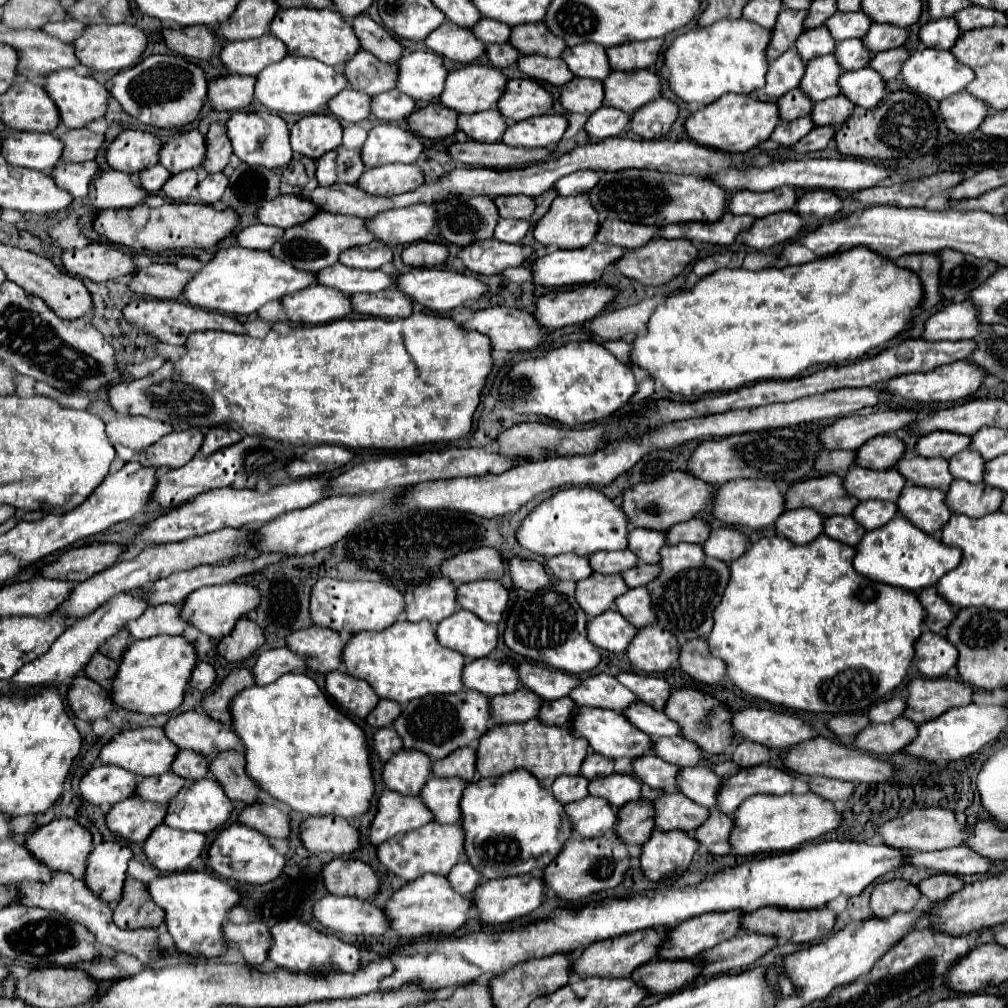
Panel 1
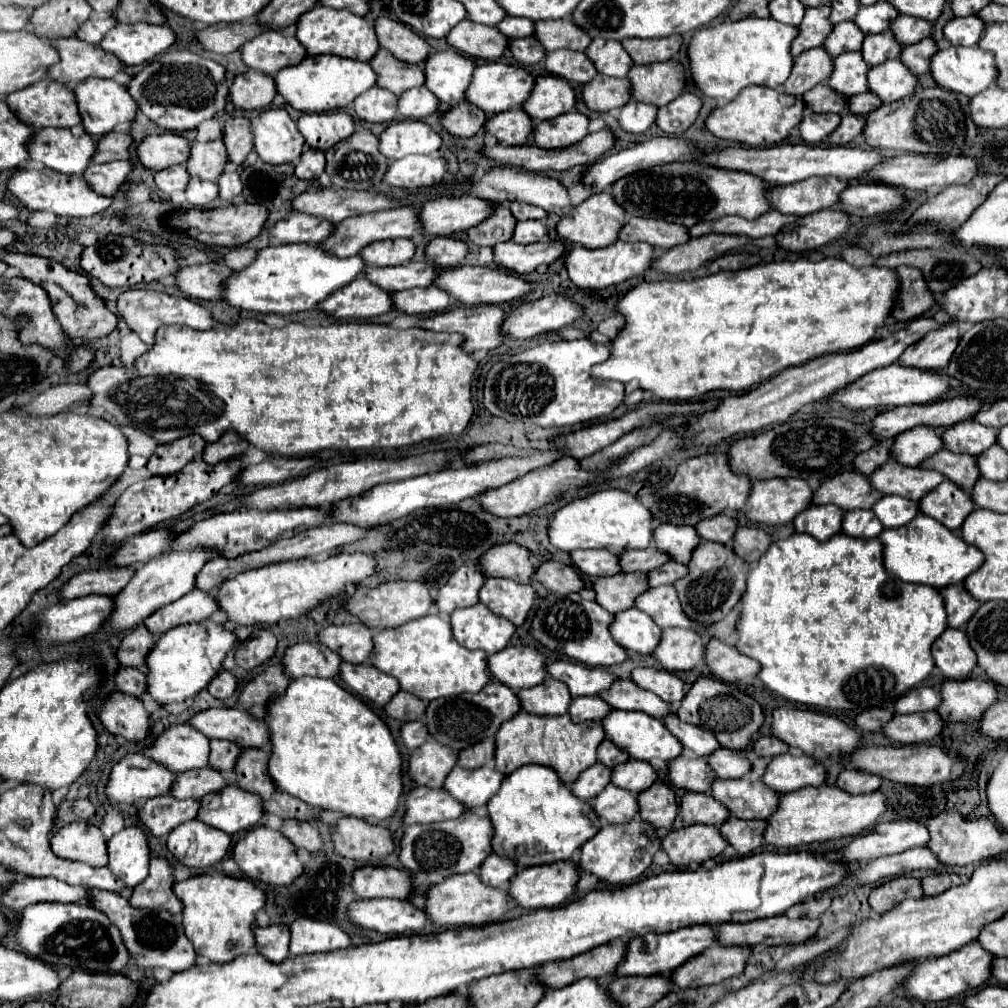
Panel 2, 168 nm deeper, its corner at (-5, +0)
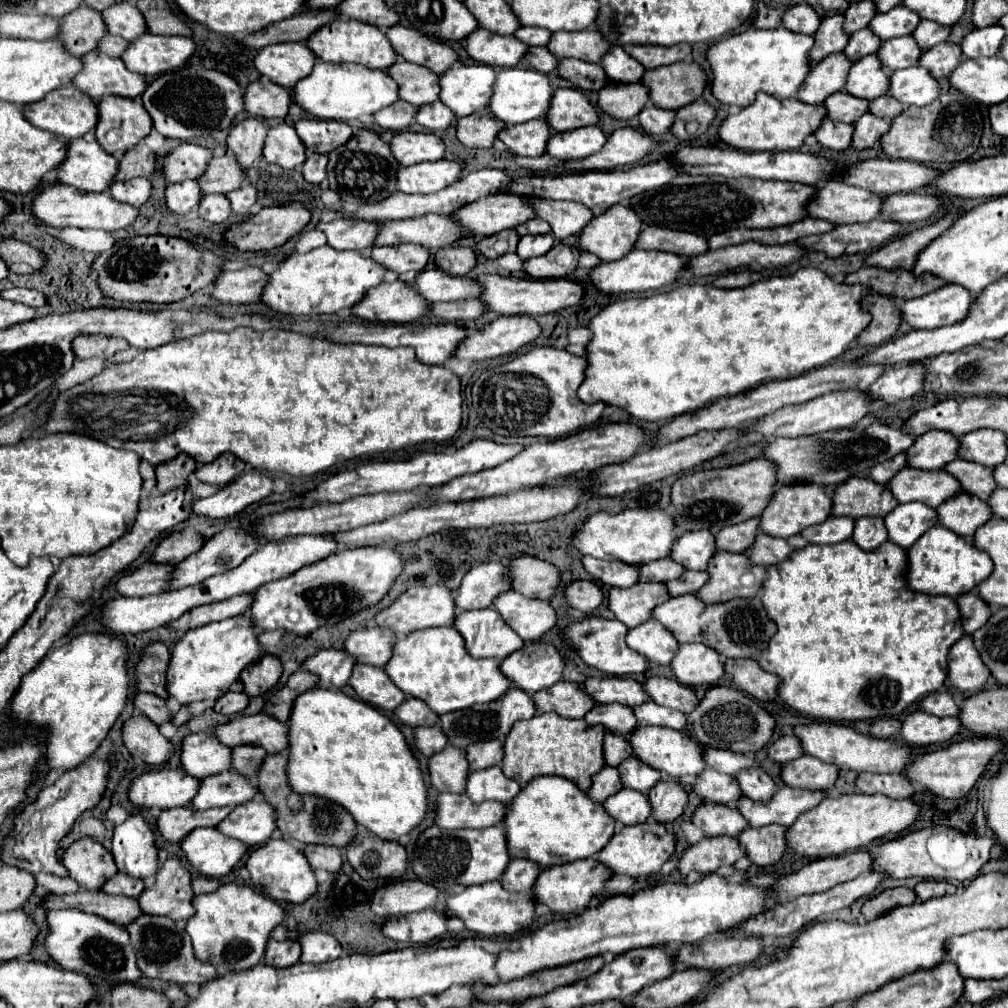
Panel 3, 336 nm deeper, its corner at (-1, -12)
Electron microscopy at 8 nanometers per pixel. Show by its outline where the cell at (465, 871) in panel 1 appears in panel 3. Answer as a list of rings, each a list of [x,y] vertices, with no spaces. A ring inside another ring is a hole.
[[[512,860],[502,876],[502,884],[514,892],[530,892],[542,868],[534,860]]]

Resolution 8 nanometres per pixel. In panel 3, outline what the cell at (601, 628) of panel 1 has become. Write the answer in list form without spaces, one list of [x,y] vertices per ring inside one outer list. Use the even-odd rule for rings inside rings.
[[[654,618],[630,630],[626,642],[632,650],[640,652],[650,662],[664,666],[668,666],[674,658],[674,652],[678,652],[678,640],[674,638],[674,634],[664,624],[658,624],[658,620]]]

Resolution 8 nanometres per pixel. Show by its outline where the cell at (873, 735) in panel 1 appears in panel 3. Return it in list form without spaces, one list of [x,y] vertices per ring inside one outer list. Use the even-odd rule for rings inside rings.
[[[916,710],[902,724],[902,738],[912,746],[928,746],[948,742],[960,730],[958,718],[938,718],[934,714]]]

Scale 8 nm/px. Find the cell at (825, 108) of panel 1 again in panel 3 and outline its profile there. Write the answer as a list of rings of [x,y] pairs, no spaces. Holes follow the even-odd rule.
[[[880,96],[878,100],[872,100],[870,102],[870,112],[874,116],[880,116],[880,118],[890,118],[892,120],[902,110],[904,110],[904,106],[898,104],[898,100],[894,100],[892,96]]]

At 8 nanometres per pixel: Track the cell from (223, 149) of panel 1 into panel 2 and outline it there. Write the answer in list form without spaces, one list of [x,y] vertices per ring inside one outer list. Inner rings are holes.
[[[242,116],[228,118],[224,122],[224,136],[222,136],[226,150],[228,150],[228,162],[242,164],[248,152],[252,150],[252,134],[250,134],[250,122]]]

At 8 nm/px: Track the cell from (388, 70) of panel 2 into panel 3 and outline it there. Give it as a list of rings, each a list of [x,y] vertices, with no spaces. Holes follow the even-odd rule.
[[[398,60],[394,66],[390,66],[388,72],[398,82],[402,100],[408,100],[414,106],[438,100],[438,74],[430,72],[428,68]]]

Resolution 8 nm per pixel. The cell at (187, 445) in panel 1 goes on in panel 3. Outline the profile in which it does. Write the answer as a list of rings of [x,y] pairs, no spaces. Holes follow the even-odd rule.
[[[178,456],[176,460],[164,462],[156,466],[156,478],[158,478],[158,490],[170,492],[174,488],[180,488],[182,484],[188,484],[188,476],[196,470],[196,462],[190,456]]]

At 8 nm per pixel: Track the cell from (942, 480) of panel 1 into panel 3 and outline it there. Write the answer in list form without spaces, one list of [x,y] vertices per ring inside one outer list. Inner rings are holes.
[[[956,458],[954,462],[946,464],[946,472],[950,472],[952,476],[956,476],[960,480],[964,492],[976,494],[984,502],[988,502],[990,494],[998,488],[998,484],[994,480],[994,468],[986,468],[976,462]]]

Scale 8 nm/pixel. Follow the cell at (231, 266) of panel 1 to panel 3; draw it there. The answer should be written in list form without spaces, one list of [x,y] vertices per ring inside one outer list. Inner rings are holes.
[[[326,244],[306,254],[292,254],[286,258],[282,268],[270,274],[262,302],[288,318],[336,314],[338,310],[358,304],[370,288],[382,282],[386,272],[388,268],[382,268],[382,264],[374,262],[366,252],[340,252]]]

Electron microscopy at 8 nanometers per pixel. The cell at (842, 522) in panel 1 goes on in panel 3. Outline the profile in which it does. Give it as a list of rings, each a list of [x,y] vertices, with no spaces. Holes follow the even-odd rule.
[[[866,516],[856,520],[856,528],[852,534],[852,540],[862,548],[862,550],[874,550],[880,544],[888,540],[888,532],[884,526],[884,518],[876,516]]]

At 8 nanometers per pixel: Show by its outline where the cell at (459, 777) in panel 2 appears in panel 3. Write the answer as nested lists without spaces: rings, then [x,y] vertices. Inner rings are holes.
[[[500,766],[484,768],[478,772],[470,772],[468,776],[468,786],[466,792],[474,802],[484,802],[484,800],[498,800],[498,802],[512,802],[514,796],[522,788],[518,782],[510,780],[504,776]]]

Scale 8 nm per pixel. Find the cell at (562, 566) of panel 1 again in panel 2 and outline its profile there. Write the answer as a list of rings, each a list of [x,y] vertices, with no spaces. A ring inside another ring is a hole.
[[[574,550],[570,552],[572,566],[588,578],[600,578],[600,576],[612,576],[620,572],[618,556],[606,552],[606,550]],[[614,568],[614,572],[610,572]]]

